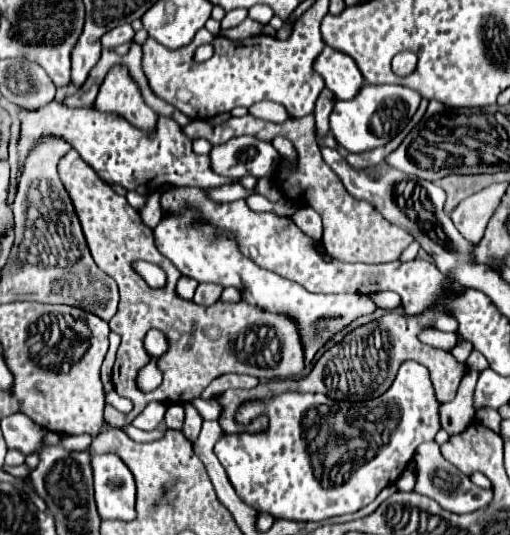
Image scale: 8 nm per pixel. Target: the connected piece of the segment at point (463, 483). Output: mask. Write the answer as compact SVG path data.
M435 441L419 445L419 453L415 453L415 463L417 463L415 491L435 499L443 509L447 509L451 513L473 513L473 511L489 505L489 501L491 501L489 489L481 489L481 487L473 485L467 475L463 475L455 465L445 461L439 451L439 445Z

